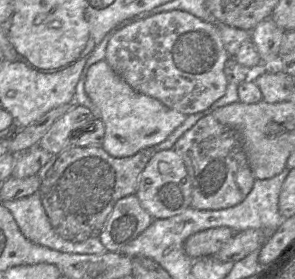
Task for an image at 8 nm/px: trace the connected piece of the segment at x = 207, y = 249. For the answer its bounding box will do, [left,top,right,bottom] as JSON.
[185,227,235,258]

